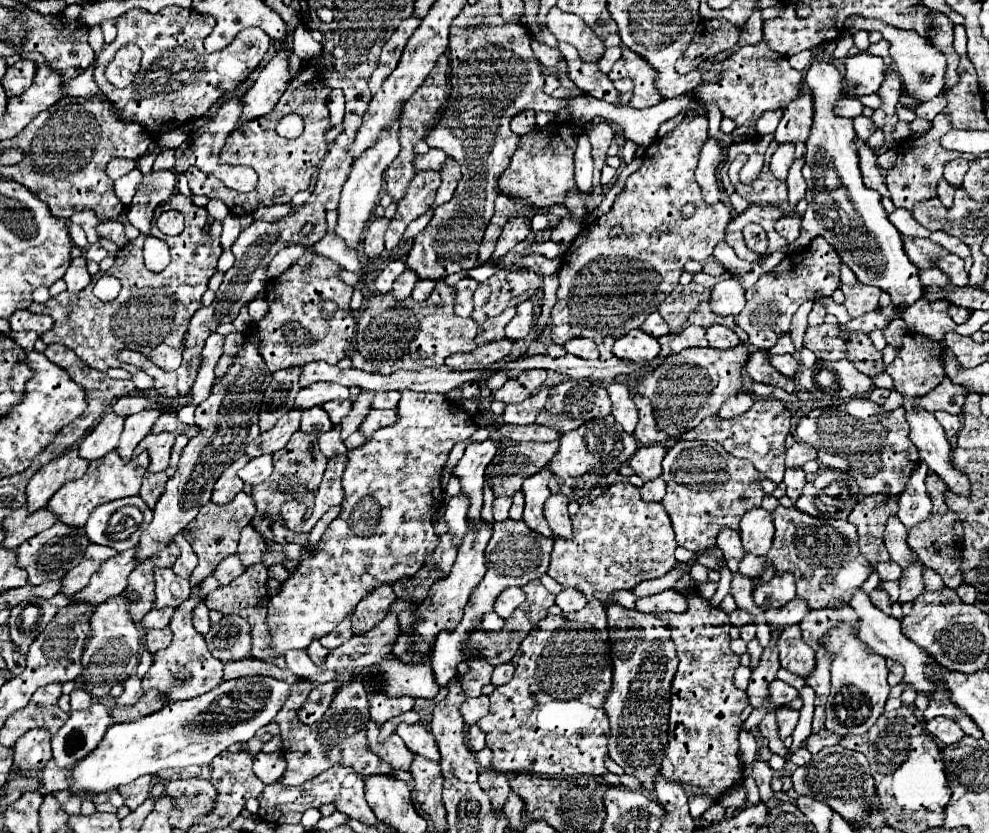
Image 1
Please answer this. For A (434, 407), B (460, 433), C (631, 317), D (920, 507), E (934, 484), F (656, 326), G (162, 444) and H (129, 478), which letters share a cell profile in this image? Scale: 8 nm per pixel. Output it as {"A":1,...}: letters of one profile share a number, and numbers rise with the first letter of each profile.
{"A":1,"B":1,"C":2,"D":3,"E":4,"F":5,"G":6,"H":7}

